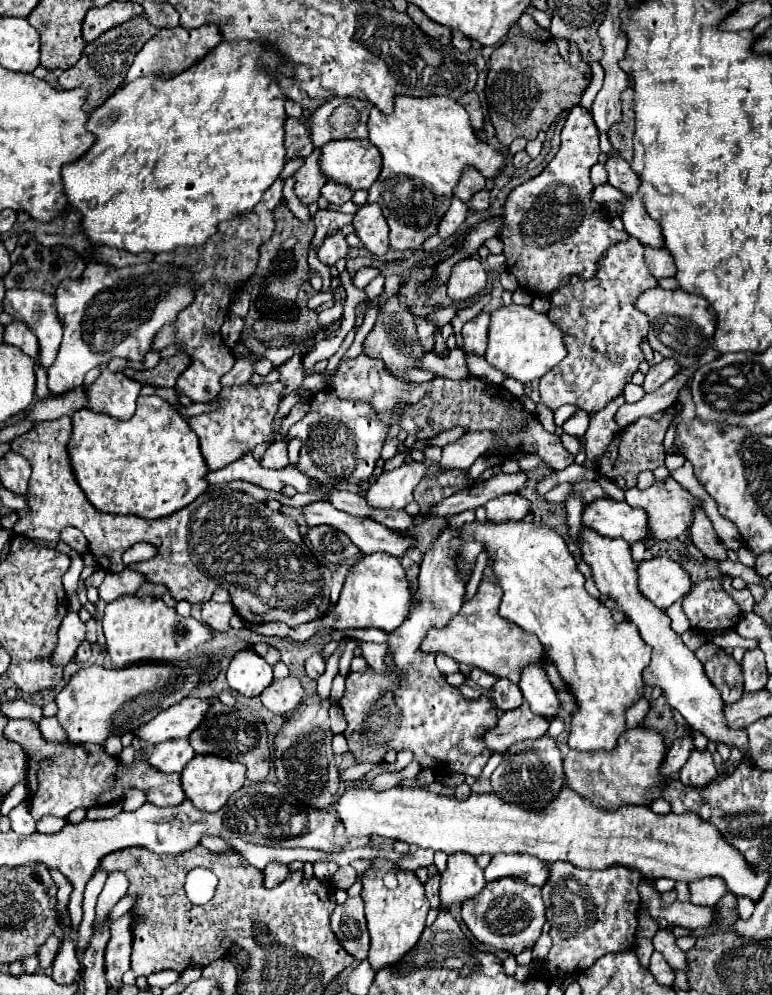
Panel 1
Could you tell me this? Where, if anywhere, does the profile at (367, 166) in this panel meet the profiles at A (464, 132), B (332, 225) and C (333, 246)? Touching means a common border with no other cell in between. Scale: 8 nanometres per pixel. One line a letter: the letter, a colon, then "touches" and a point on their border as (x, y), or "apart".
A: touches (381, 160)
B: apart
C: apart

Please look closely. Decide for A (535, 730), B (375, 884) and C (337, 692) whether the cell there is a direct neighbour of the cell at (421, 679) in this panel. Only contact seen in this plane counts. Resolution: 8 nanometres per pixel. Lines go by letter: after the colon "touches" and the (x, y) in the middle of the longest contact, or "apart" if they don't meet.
A: touches (487, 732)
B: apart
C: touches (344, 690)

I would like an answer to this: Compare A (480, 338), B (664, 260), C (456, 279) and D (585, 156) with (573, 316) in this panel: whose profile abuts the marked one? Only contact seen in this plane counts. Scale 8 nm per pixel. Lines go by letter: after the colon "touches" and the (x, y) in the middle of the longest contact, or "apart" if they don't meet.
A: apart
B: touches (647, 266)
C: apart
D: touches (595, 272)

